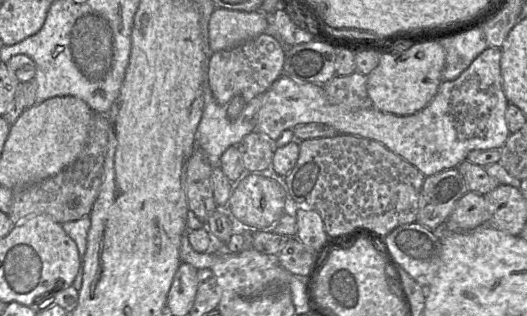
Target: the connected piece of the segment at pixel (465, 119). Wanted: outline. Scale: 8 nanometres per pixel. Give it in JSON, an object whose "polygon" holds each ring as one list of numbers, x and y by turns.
{"polygon":[[487,47,455,80,442,82,431,101,419,112,398,116,375,108,351,110,330,103,320,84,300,83,285,75,279,77,263,94,256,131,276,141,286,130,307,123,322,123,337,130,339,134,354,135,377,141,393,153,415,166,426,176,456,168,467,159,472,150,500,149,511,134,505,120,508,101,502,88,500,70,501,48]]}

